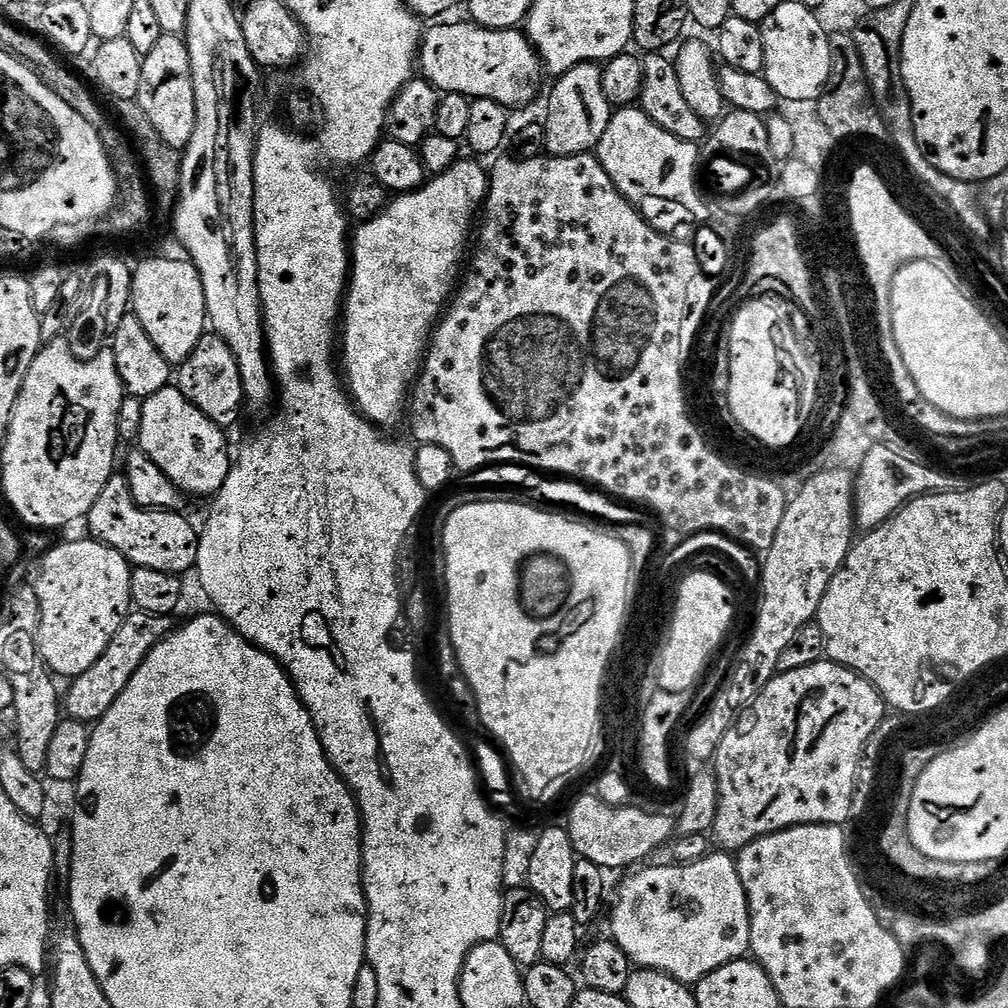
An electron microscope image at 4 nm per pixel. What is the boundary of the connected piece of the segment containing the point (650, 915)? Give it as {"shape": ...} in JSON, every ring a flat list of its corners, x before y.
{"shape":[[716,850,716,853,713,851,688,864,668,862,657,868,643,868,621,886,620,901,612,908,611,939,622,946,633,965,665,972,684,984,694,986,706,974,726,966,731,960,742,960,749,955,752,914,748,911,748,899,738,866,727,851]]}

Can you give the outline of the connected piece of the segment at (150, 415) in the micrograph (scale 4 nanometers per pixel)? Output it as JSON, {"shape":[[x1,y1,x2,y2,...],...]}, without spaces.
{"shape":[[176,386,158,390,158,394,147,397,143,401,143,406,142,426,138,437,139,451,145,452,158,466,158,470,162,470,162,474,166,474,166,478,170,478,170,482,174,482,174,486,189,497,215,497,216,493,222,490,232,469,233,457,230,452,228,456,228,440,224,437,227,436,225,429,218,427,210,418,206,418,206,414,202,414,198,406,188,401]]}

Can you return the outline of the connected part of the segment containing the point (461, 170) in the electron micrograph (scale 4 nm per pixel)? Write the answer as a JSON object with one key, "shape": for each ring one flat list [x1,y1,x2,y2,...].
{"shape":[[461,158,456,161,456,165,453,166,449,172,441,172,433,175,431,179,421,185,420,188,414,189,412,192,397,195,379,216,374,217,372,220,363,221,363,223,357,227,360,229,358,229,357,232,355,229,354,235,351,237,350,279,342,305,342,348,344,344,342,376,346,381,347,391,350,393,351,399,354,401,356,407,360,409,360,413,381,429,388,430,391,424,399,422,400,415,402,415,403,412,405,415,406,397,409,395,410,385,415,381,424,363,430,337,442,313,445,311,454,289,457,287,458,277,462,272,462,264,460,268,460,259,464,256,464,247,466,247,467,244,469,247,470,244,470,236,468,240,468,231,470,231,471,228,473,231,474,221,481,211,484,199,488,196,488,177,489,173,486,171,486,168,483,168,478,161]]}

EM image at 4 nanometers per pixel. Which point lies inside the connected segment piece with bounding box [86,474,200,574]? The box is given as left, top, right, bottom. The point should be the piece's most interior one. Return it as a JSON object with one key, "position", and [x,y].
{"position":[163,540]}

